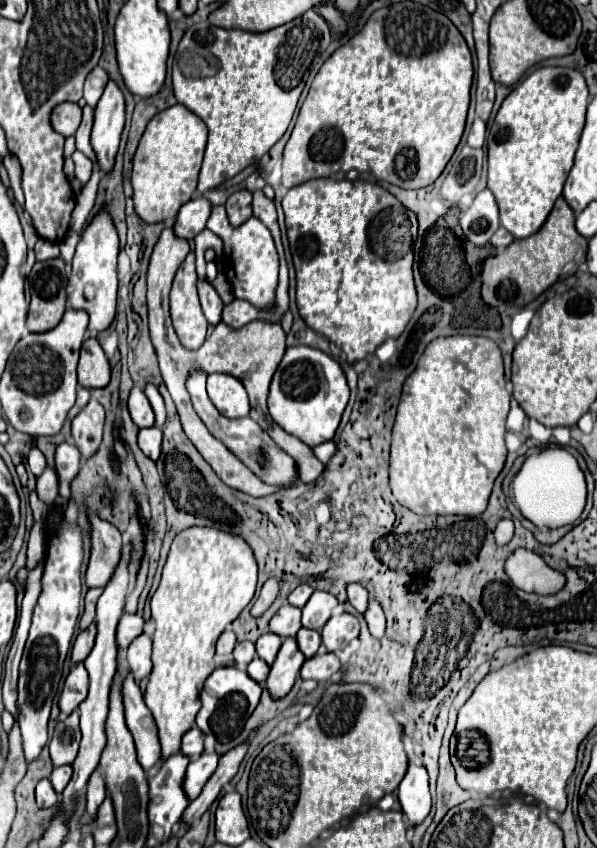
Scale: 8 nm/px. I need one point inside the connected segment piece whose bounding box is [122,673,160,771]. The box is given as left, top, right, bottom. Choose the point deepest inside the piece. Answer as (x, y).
(139, 721)

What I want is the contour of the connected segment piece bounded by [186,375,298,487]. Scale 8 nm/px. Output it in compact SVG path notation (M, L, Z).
M192 375L188 379L186 387L188 387L188 393L192 397L194 409L196 409L198 417L204 421L204 425L208 427L208 431L216 439L220 439L260 481L264 481L266 485L272 485L272 487L290 487L296 481L296 475L298 475L296 461L288 453L278 449L278 445L270 439L268 433L262 435L262 429L256 421L252 421L250 417L230 421L214 409L212 401L208 399L208 393L206 393L206 375Z

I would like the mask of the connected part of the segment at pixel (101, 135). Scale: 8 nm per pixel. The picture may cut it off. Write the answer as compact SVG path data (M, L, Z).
M110 79L104 95L96 105L96 119L92 129L92 147L98 155L98 167L106 173L114 167L114 157L118 151L120 135L124 129L126 103L120 87Z

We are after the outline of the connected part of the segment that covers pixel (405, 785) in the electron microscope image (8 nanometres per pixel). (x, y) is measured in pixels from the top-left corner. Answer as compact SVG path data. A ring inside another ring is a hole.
M410 763L408 773L398 787L398 801L410 827L416 827L426 819L426 815L430 813L430 789L428 773L424 767Z

